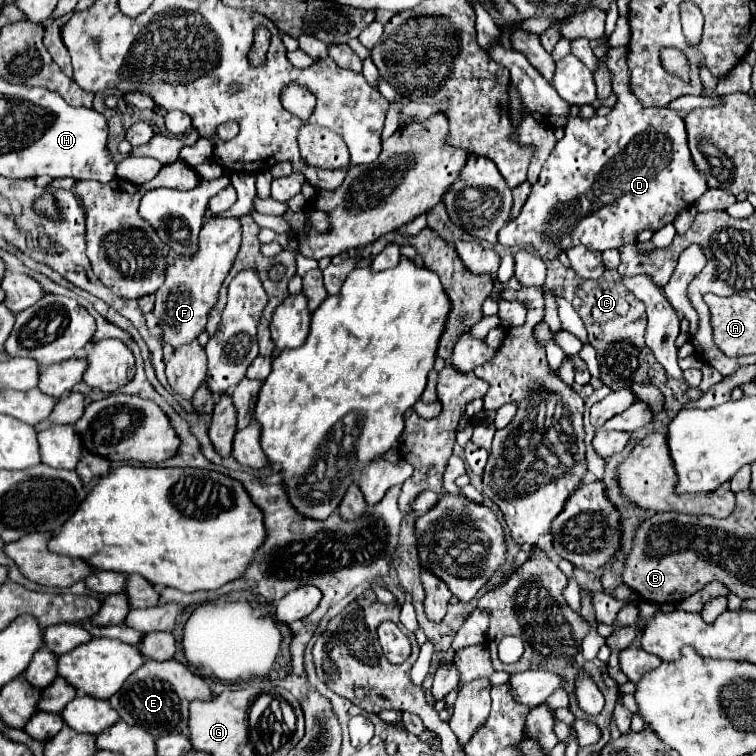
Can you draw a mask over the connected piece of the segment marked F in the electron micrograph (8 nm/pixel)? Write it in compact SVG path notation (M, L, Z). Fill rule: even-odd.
M211 217L199 233L199 251L197 255L185 259L177 259L173 265L165 269L165 281L155 293L153 313L161 325L163 343L173 349L181 345L189 345L197 339L207 325L209 311L215 307L219 299L219 289L235 263L235 255L241 245L241 225L239 219L221 219Z

